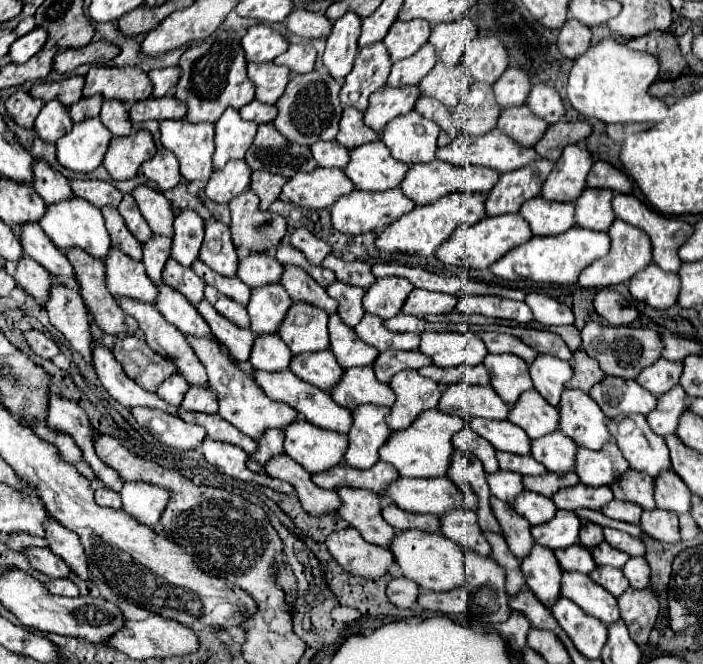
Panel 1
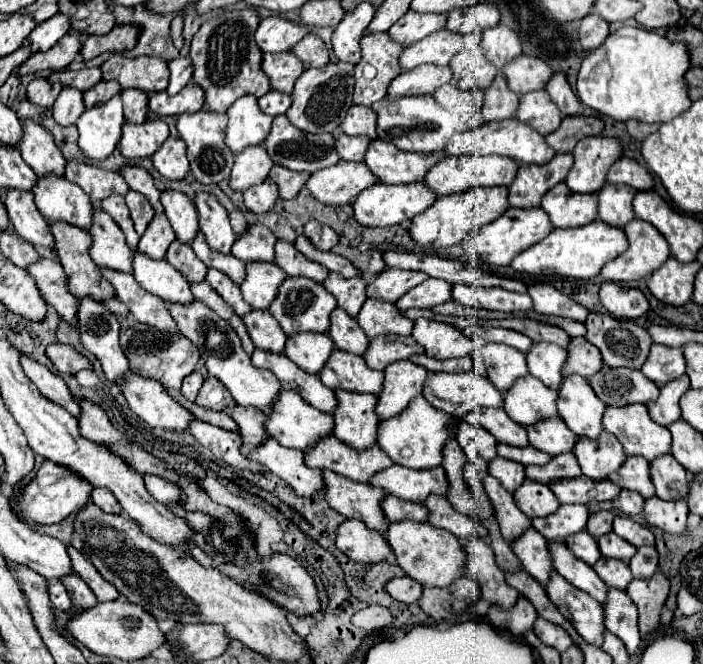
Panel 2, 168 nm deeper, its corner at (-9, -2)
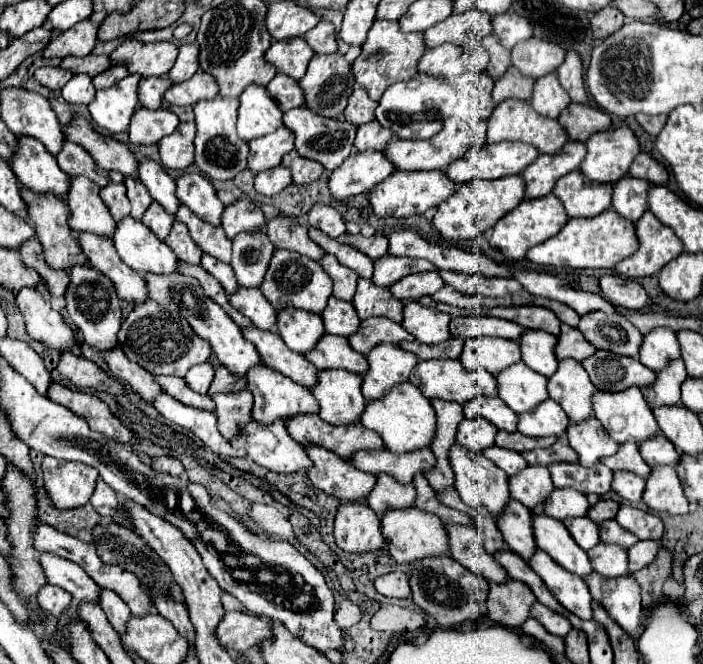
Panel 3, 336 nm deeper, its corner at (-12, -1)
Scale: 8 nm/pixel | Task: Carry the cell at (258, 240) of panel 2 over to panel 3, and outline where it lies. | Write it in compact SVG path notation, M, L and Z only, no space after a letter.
M240 198L234 204L224 208L222 214L222 228L226 230L228 238L234 238L238 232L244 230L260 230L264 228L266 220L258 204L250 202L248 198Z

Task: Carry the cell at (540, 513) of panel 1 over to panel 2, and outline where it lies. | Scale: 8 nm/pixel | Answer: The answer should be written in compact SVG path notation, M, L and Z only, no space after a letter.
M525 479L525 483L517 489L517 493L513 493L517 507L529 517L549 517L553 515L553 511L559 509L557 497L553 495L553 491L549 487L545 487L543 483L533 483L531 479Z

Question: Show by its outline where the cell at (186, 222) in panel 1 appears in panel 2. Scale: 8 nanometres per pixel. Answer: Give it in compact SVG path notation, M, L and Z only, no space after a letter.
M163 191L161 203L165 207L165 215L171 221L177 239L181 243L193 243L193 239L199 233L197 225L197 209L193 207L193 201L177 191Z

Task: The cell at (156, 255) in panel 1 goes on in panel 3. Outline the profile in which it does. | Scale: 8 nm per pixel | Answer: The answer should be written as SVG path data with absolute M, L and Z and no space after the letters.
M152 202L152 204L148 206L148 210L144 212L144 216L142 216L142 222L144 222L160 240L164 240L164 238L168 236L170 228L172 228L174 218L172 218L158 202Z

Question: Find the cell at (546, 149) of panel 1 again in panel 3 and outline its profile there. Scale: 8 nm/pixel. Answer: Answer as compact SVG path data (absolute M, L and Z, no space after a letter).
M576 102L568 104L558 120L566 128L568 136L580 142L586 142L592 134L610 128L610 114L592 108L588 104L576 104Z

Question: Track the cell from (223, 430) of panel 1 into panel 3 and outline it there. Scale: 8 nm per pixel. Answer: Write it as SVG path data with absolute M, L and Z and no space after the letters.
M154 376L156 382L160 384L160 388L168 394L172 394L172 398L188 404L188 406L196 406L202 410L214 410L214 402L208 396L196 394L192 388L188 388L184 378L176 378L176 376Z

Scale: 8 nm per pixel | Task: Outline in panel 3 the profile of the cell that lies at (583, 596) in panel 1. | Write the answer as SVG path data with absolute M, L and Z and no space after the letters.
M532 514L532 520L536 546L540 550L550 554L568 572L574 572L578 576L586 576L592 572L586 552L580 550L576 542L572 542L572 536L562 526L562 522L556 522L556 518L544 518L540 514Z

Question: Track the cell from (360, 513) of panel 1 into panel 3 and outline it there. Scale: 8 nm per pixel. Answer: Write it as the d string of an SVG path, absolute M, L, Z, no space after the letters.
M308 444L306 452L312 460L308 470L310 482L318 490L336 496L340 502L364 502L376 484L376 476L356 470L352 462L344 462L344 458L332 454L332 450Z

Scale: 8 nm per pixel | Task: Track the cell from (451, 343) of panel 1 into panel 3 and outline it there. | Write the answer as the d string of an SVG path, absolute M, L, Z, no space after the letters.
M412 300L404 304L404 322L402 326L424 344L440 344L450 338L448 332L450 316L434 308L426 308L420 302Z

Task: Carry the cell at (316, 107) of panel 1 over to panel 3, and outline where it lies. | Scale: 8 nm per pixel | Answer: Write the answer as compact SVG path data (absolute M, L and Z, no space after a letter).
M340 52L314 56L308 64L308 72L300 78L300 86L306 94L308 108L326 118L338 118L354 86L350 64Z

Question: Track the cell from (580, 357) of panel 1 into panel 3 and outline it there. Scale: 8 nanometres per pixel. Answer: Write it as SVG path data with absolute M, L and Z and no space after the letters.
M562 324L560 336L558 336L558 342L556 342L556 348L554 348L554 354L556 354L558 360L574 358L574 360L580 362L580 360L592 356L594 352L596 352L596 348L580 334L580 330Z

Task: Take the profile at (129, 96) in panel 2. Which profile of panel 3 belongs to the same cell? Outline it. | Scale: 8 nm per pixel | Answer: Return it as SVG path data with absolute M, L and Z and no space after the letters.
M142 78L140 80L140 92L138 92L140 104L150 108L150 110L160 108L164 102L164 92L170 86L172 86L170 78Z

